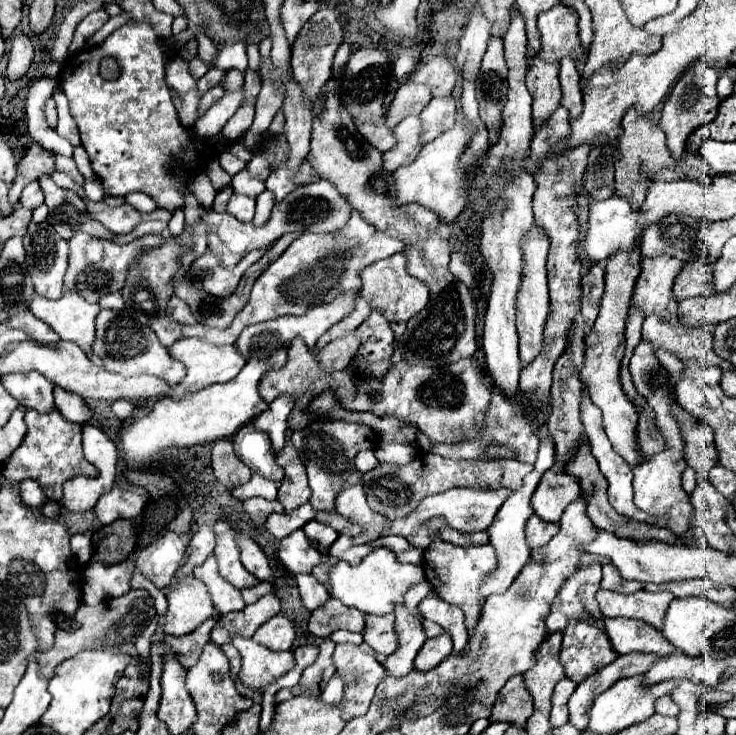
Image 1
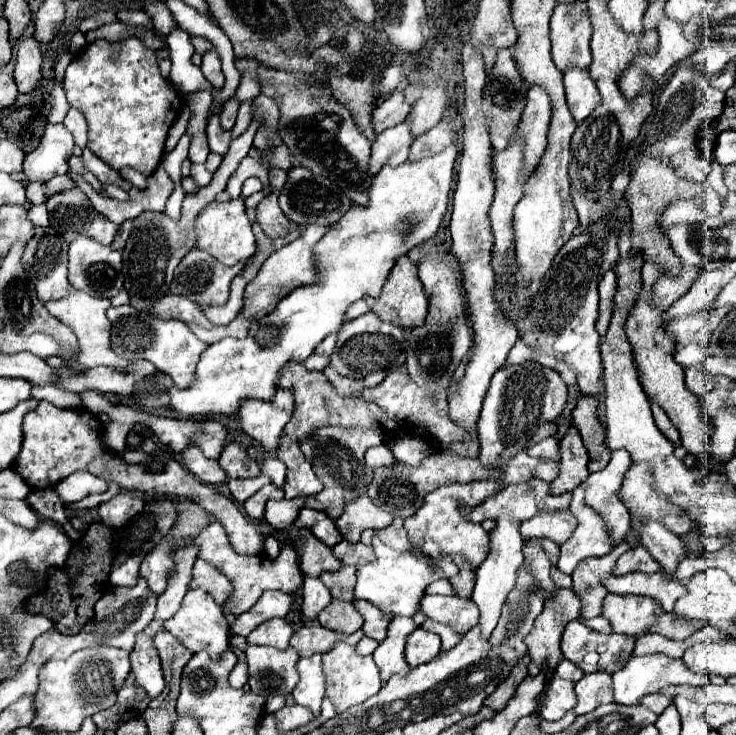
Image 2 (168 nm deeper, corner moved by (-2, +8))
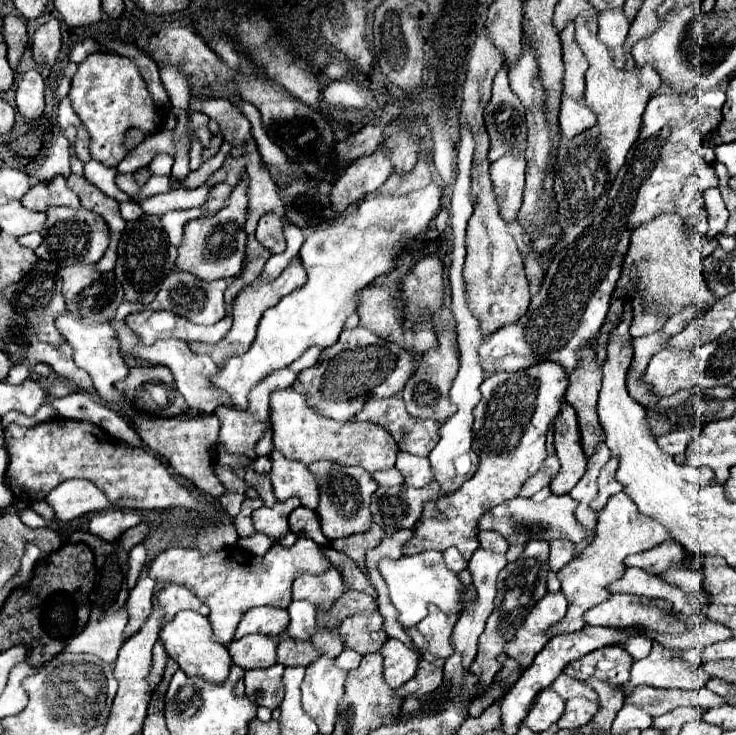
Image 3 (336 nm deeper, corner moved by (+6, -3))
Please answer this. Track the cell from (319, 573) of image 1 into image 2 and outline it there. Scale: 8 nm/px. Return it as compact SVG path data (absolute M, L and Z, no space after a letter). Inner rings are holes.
M342 564L342 568L336 572L324 572L320 580L326 584L326 588L330 588L330 594L334 598L352 600L352 584L356 584L356 568Z

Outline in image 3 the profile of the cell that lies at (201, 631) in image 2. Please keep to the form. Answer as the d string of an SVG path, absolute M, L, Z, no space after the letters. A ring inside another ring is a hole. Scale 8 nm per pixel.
M180 611L164 629L160 631L160 639L164 639L164 647L168 655L186 671L190 677L200 677L210 683L224 683L230 673L230 655L228 649L216 641L212 641L212 627L208 617L196 611Z

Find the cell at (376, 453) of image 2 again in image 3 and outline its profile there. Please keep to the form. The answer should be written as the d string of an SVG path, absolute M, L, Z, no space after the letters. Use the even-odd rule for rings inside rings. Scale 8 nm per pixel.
M396 469L376 471L376 473L372 473L372 477L376 479L378 485L400 485L400 483L404 483L404 477L402 477L400 471L396 471Z

